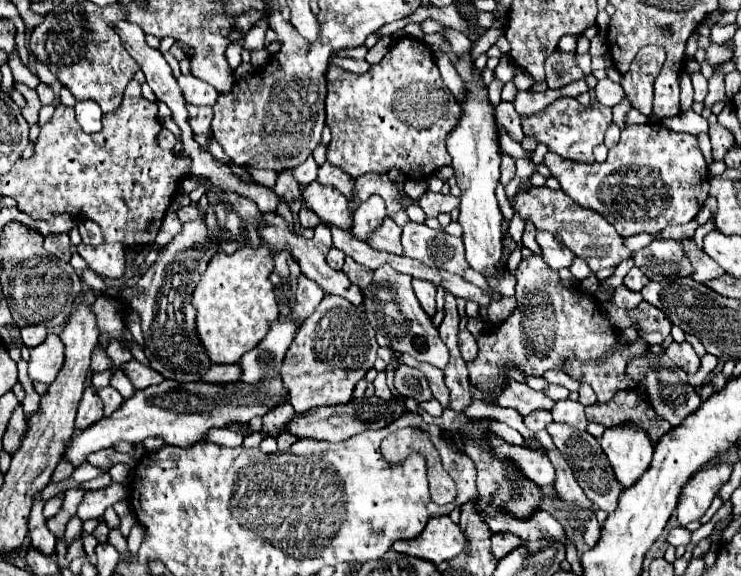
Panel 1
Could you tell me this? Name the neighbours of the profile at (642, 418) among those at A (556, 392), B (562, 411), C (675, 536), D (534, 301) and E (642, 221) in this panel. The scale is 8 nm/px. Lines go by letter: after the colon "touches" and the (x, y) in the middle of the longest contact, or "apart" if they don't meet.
A: apart
B: touches (585, 415)
C: apart
D: touches (615, 394)
E: apart

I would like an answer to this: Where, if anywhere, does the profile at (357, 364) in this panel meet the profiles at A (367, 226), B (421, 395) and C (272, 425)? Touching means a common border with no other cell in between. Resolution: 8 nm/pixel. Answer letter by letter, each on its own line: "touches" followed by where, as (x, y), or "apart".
A: apart
B: apart
C: touches (292, 407)

